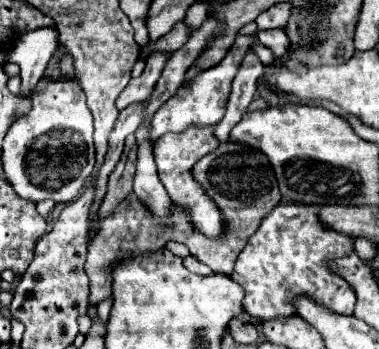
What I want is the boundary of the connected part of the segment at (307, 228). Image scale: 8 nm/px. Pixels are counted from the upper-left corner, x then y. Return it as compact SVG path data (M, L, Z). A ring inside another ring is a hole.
M282 199L260 223L258 231L248 239L246 247L236 259L232 279L246 291L244 311L262 321L274 321L296 315L294 301L304 295L314 303L324 305L332 313L352 315L356 305L356 293L352 285L332 271L330 261L346 257L354 249L350 235L340 235L320 221L320 209L316 205L290 203Z

